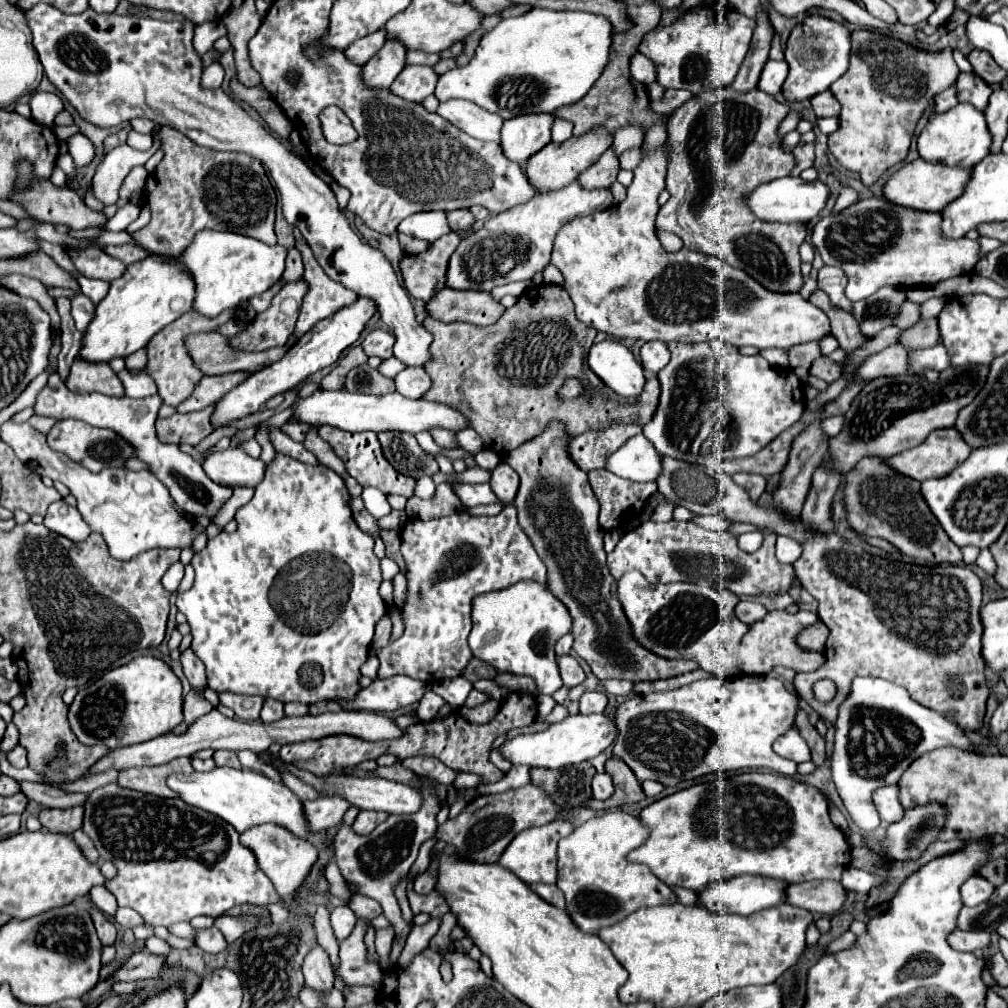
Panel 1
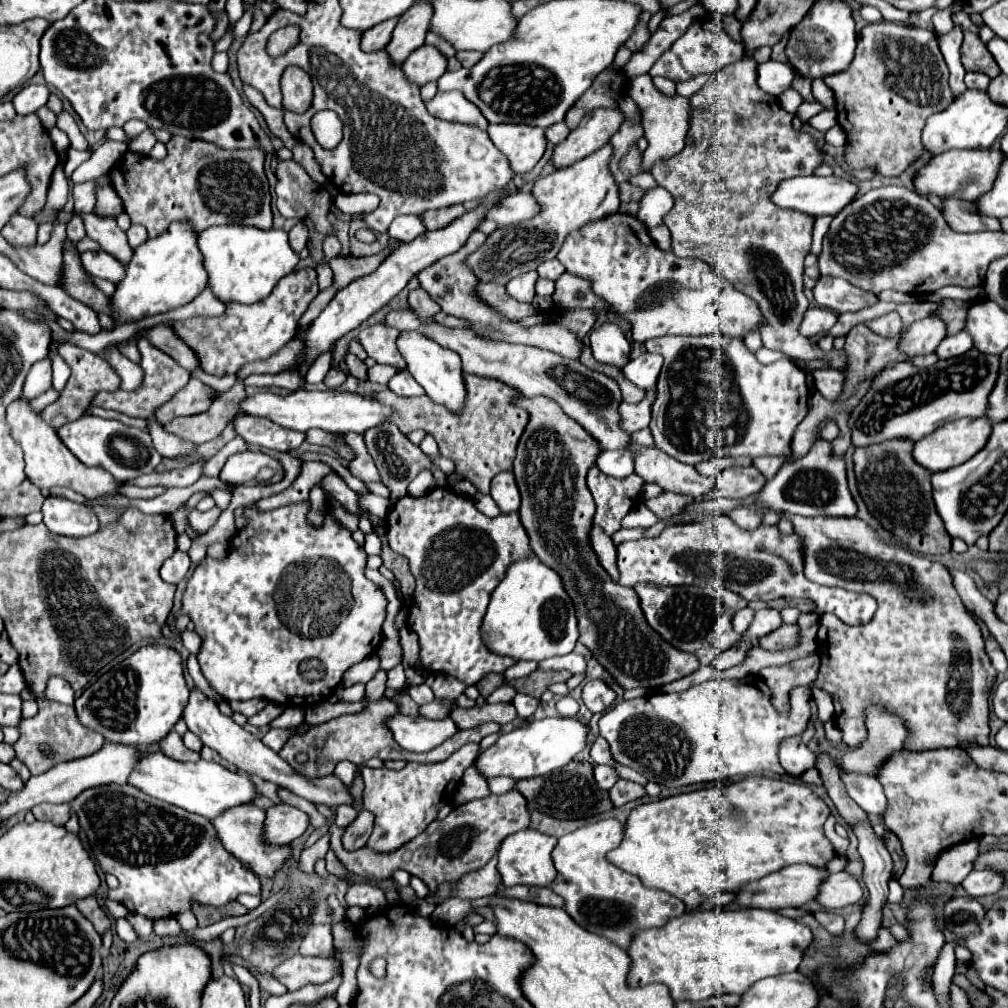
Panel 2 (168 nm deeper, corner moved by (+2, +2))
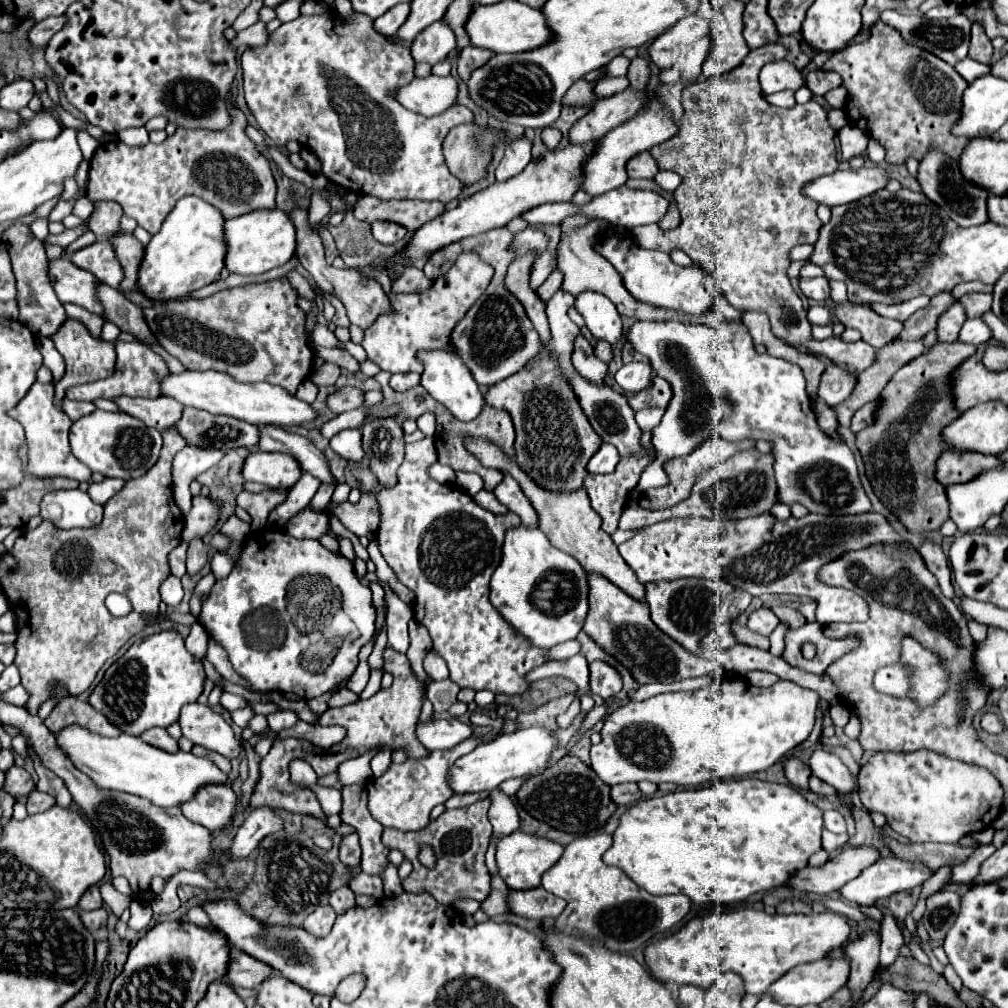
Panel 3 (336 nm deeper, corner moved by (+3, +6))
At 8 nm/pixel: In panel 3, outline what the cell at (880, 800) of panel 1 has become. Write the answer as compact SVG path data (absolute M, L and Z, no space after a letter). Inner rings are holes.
M822 748L814 750L808 760L808 766L812 770L812 776L816 774L816 778L834 786L838 792L852 792L852 788L856 786L854 778L850 776L850 770L842 764L842 760L834 754L824 752Z

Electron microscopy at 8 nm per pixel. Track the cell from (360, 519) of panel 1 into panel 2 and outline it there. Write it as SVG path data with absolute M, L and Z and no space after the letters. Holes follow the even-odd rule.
M335 472L323 478L323 488L349 512L349 514L359 514L359 496L341 480L341 476L337 476Z

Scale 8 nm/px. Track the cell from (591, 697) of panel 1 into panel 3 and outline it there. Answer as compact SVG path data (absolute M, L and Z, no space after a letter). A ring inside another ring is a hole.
M596 660L590 664L590 692L604 700L614 698L622 690L622 676L608 662Z

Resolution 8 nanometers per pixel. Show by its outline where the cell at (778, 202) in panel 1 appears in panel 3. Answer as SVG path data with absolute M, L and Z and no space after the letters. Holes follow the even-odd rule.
M864 166L858 170L836 170L820 180L810 182L804 188L804 194L814 198L818 204L826 206L840 206L856 202L872 192L886 188L890 176L886 170L878 166Z

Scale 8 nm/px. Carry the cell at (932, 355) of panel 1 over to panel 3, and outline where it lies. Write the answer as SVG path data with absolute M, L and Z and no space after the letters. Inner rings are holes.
M982 318L976 320L966 320L962 330L960 330L960 342L968 342L968 344L986 344L992 338L992 330L988 328L988 324L984 324Z

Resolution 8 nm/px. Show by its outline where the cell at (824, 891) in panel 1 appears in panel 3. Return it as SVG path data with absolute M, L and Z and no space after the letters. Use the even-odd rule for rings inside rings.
M888 856L880 858L876 864L868 866L858 878L850 880L840 890L840 894L850 902L874 906L876 900L924 884L932 874L934 872L926 868L926 864Z

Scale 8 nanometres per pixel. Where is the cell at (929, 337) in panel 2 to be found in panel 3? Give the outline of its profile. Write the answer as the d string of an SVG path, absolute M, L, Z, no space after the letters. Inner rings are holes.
M956 302L952 308L948 308L948 312L942 314L942 318L938 320L938 342L956 342L958 340L958 332L964 324L966 316L964 316L964 306L960 302Z

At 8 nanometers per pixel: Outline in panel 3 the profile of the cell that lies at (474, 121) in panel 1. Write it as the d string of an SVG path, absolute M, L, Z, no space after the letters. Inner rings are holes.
M426 76L414 78L406 88L398 88L394 96L404 108L424 116L434 116L456 104L456 92L458 82L452 76Z

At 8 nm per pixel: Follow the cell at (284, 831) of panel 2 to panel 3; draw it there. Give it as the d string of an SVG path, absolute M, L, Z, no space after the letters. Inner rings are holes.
M256 808L250 812L250 816L244 820L244 824L238 828L234 842L228 850L230 860L242 860L246 858L258 842L268 836L282 830L282 820L276 810L270 808Z

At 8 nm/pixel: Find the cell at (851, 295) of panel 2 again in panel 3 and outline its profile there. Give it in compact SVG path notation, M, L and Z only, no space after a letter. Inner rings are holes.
M800 278L800 290L806 298L824 302L828 300L828 280L826 278Z

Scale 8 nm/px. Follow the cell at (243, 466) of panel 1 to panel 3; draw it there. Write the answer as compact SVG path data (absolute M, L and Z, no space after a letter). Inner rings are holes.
M252 452L244 464L244 478L248 482L260 482L270 488L292 488L300 476L300 464L284 452Z

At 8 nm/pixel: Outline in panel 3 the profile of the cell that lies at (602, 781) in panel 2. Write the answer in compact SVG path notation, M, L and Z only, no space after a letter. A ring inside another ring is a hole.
M734 676L694 692L626 702L606 716L602 740L590 750L592 770L608 786L640 780L692 786L762 772L810 736L818 700L816 692L788 680L758 688Z

